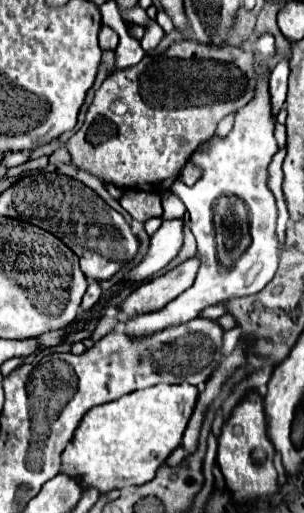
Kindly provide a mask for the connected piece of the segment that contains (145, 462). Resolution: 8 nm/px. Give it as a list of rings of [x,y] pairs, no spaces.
[[[157,384],[89,410],[67,452],[63,452],[61,472],[77,472],[83,488],[95,486],[101,494],[153,480],[157,468],[181,446],[197,396],[199,390],[191,384]]]

